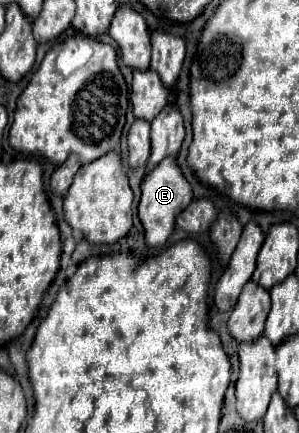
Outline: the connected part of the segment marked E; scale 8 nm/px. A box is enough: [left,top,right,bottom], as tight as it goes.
[138,157,192,247]

